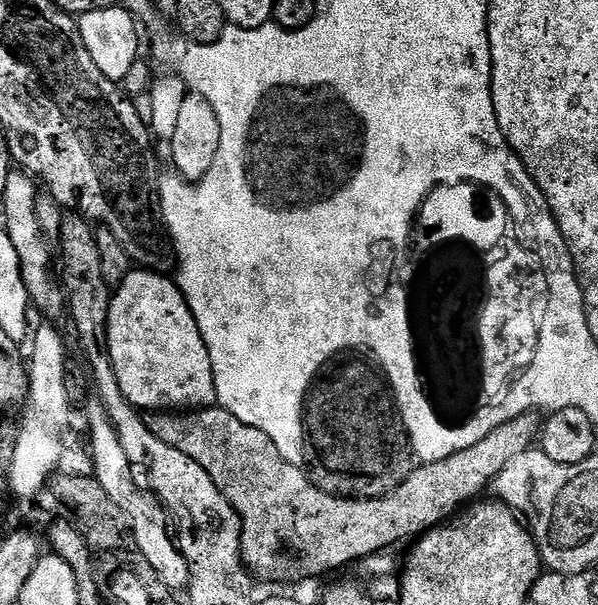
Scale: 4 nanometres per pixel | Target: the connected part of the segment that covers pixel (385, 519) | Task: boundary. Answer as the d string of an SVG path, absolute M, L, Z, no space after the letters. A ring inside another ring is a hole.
M210 408L192 412L149 412L144 415L147 428L151 428L151 432L159 436L163 444L179 448L183 456L191 456L191 460L195 460L199 468L203 468L207 476L211 476L211 480L215 480L219 492L227 496L241 518L241 560L250 575L258 579L285 578L288 574L323 574L327 570L337 570L348 562L360 563L373 554L388 551L393 548L389 546L396 542L408 543L442 525L466 504L481 496L476 494L483 493L488 486L490 489L496 483L499 472L503 472L503 468L511 464L511 460L534 449L539 438L537 418L538 415L533 412L521 414L507 424L499 424L499 428L495 428L491 436L483 436L479 444L471 444L471 448L463 448L463 452L447 456L447 460L418 465L411 476L407 476L404 484L384 498L340 498L320 490L302 467L283 460L283 456L279 456L279 448L275 448L275 440L271 440L267 432L259 432L259 428L243 424L243 420L239 420L239 416L231 412ZM284 546L290 546L304 558L284 558L281 555Z

